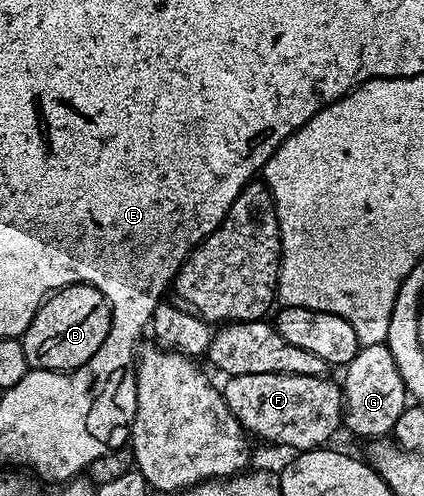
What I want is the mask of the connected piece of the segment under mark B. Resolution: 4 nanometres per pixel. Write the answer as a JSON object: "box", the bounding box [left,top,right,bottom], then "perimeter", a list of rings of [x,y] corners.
{"box":[20,283,113,371],"perimeter":[[[86,283],[60,287],[42,303],[31,325],[20,336],[30,368],[39,371],[74,371],[106,346],[113,330],[113,304]]]}

